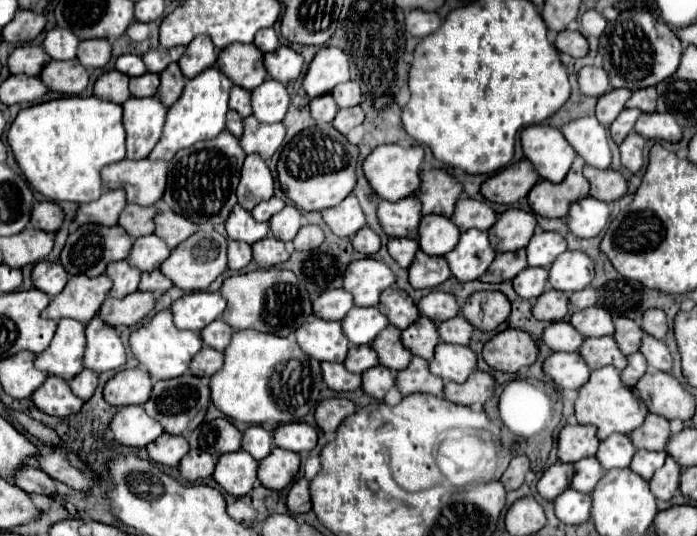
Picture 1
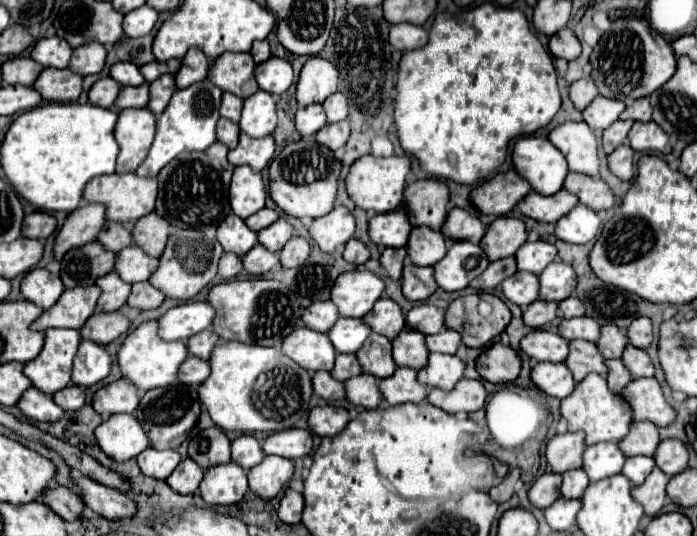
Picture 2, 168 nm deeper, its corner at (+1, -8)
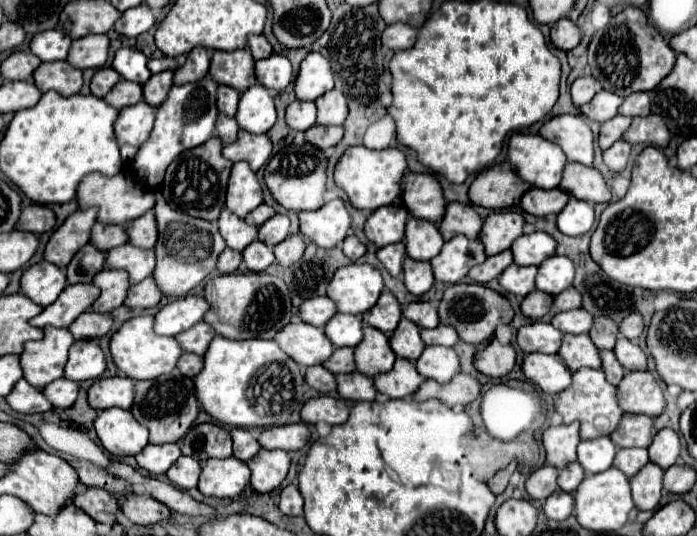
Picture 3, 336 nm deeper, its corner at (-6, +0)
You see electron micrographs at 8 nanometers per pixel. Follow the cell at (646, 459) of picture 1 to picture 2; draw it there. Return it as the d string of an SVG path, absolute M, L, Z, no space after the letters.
M626 457L626 463L622 467L622 475L626 475L632 485L640 485L640 483L644 483L646 475L652 469L654 469L652 457Z

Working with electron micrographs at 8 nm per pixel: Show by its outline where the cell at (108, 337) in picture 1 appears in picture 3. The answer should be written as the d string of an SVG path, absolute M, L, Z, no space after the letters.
M95 339L75 341L69 349L69 361L65 365L65 379L87 381L97 379L105 371L105 353Z

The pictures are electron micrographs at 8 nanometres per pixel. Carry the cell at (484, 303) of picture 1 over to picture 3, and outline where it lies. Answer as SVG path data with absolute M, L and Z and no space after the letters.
M463 283L463 285L451 285L445 289L445 295L439 303L439 319L443 325L451 325L459 337L467 343L485 343L493 337L497 325L501 323L511 323L513 321L513 307L511 303L499 295L497 291L493 289L487 289L483 285L477 285L477 283Z

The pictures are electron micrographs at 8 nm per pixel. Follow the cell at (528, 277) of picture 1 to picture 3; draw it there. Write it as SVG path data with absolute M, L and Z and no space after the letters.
M511 265L499 275L499 283L507 293L525 297L535 289L535 275L537 275L537 267Z

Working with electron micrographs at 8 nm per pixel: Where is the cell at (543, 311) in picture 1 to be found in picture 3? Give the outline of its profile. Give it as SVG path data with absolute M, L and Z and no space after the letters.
M543 291L529 293L521 303L521 311L531 319L541 319L551 311L551 307L553 307L553 297Z

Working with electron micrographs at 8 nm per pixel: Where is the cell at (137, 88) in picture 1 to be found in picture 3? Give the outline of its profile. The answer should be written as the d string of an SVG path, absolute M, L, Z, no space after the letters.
M121 79L113 87L113 91L109 91L109 95L105 95L105 101L111 107L115 107L115 109L123 109L123 107L129 107L129 105L135 105L135 103L143 101L143 87L139 83Z

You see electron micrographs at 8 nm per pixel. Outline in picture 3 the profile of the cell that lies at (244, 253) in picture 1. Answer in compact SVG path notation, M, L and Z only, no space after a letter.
M225 249L221 255L219 255L219 263L217 263L217 269L219 273L235 273L239 269L243 261L243 255L239 251L233 251L233 249Z

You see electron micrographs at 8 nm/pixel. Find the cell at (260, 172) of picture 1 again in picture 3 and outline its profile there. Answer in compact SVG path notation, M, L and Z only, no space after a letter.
M245 161L235 163L227 185L227 203L225 203L227 209L231 209L235 215L245 217L261 203L263 203L263 187L257 175L251 171L249 163Z

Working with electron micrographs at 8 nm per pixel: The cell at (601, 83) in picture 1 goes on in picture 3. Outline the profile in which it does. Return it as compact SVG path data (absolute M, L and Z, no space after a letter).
M583 75L583 77L575 79L573 85L571 85L573 103L575 103L577 107L589 103L589 101L595 97L597 89L599 89L599 85L597 85L597 81L595 81L591 75Z

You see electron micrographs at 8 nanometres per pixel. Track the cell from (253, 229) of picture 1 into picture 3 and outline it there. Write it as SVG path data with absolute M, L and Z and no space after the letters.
M223 209L219 215L219 231L223 235L223 239L227 241L227 247L235 249L235 251L243 251L249 243L253 243L257 239L259 229L255 225L245 223L245 219L233 215L229 209Z

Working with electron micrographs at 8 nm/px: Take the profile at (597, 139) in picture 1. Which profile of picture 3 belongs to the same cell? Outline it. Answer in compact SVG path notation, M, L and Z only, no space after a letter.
M557 115L543 123L539 133L557 143L569 161L593 165L593 133L583 115Z

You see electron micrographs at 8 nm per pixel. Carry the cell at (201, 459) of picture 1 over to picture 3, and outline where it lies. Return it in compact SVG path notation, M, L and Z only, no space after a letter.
M181 455L177 459L177 463L173 463L173 467L165 473L169 477L169 481L181 489L193 489L199 483L199 475L201 475L201 463L193 457L185 457Z

